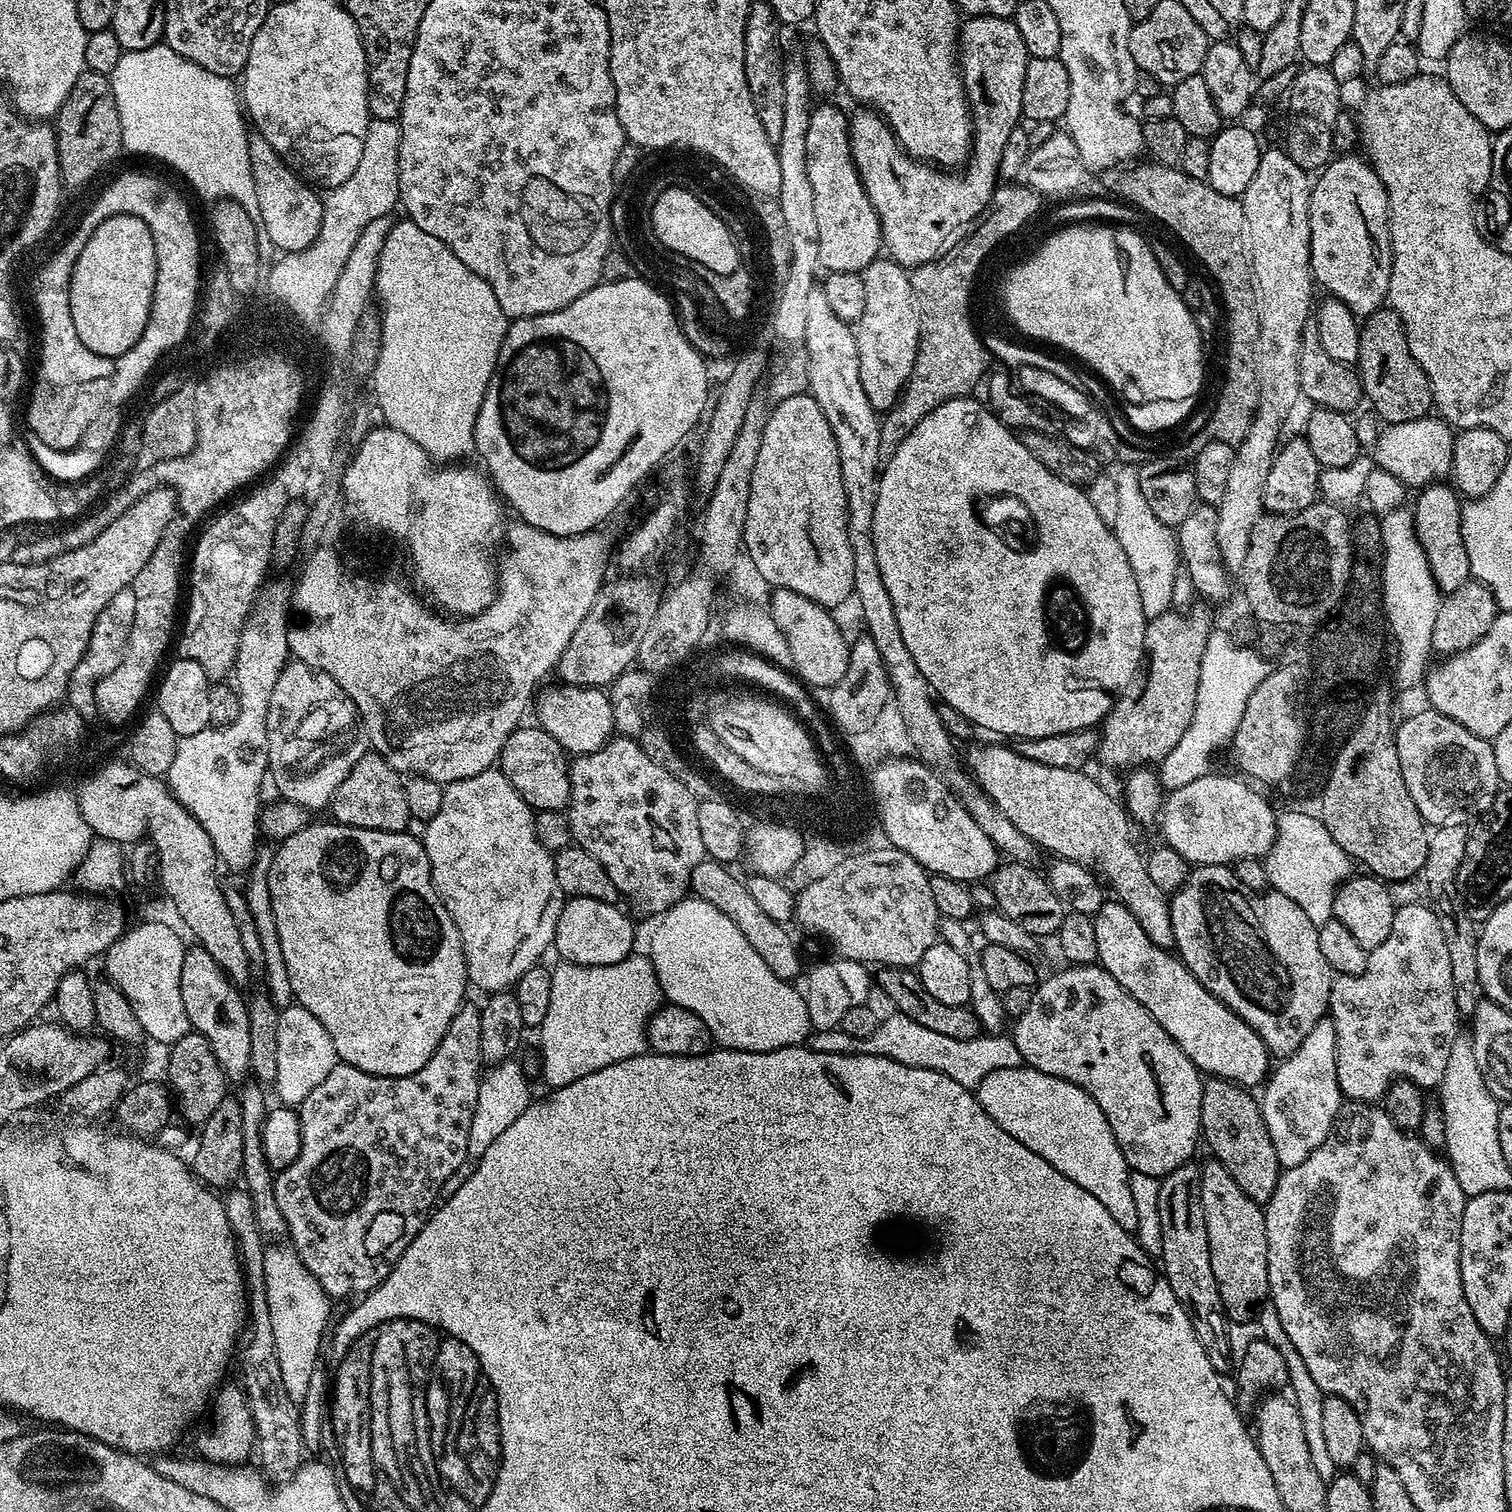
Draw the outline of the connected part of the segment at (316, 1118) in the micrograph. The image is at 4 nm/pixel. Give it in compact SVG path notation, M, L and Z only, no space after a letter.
M465 1002L454 1014L454 1018L450 1018L450 1026L446 1034L442 1034L442 1042L438 1042L434 1054L426 1062L426 1066L422 1066L422 1070L409 1076L371 1076L354 1066L338 1062L334 1070L330 1070L330 1074L326 1074L326 1078L322 1078L322 1082L318 1082L318 1086L314 1086L314 1090L310 1090L310 1094L306 1094L306 1098L298 1106L302 1126L302 1150L298 1150L298 1158L294 1158L290 1166L281 1168L275 1173L274 1194L278 1202L278 1210L282 1210L282 1218L286 1218L287 1239L302 1258L306 1270L318 1280L329 1298L348 1296L351 1292L367 1294L380 1285L390 1274L390 1270L396 1264L396 1259L404 1253L406 1246L410 1246L410 1242L422 1230L425 1220L428 1219L437 1203L442 1182L446 1182L446 1178L450 1178L450 1174L454 1174L454 1170L458 1170L458 1166L462 1166L462 1162L469 1159L470 1122L472 1111L478 1102L482 1075L481 1042L480 1008L472 1005L471 1002Z

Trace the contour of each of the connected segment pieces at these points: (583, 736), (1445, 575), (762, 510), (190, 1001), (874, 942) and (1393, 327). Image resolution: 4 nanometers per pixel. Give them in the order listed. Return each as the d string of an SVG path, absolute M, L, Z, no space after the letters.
M561 683L560 688L541 687L534 696L535 723L564 747L565 753L583 754L598 750L613 739L614 727L609 695L604 688L580 688Z
M1448 482L1426 484L1415 495L1416 505L1411 505L1410 511L1416 527L1416 537L1426 554L1434 582L1441 593L1450 593L1470 578L1470 558L1466 558L1466 542L1462 542L1461 497Z
M810 394L786 398L768 413L762 446L758 446L758 462L754 462L752 471L742 548L772 588L794 590L794 594L802 594L802 598L810 598L829 610L853 595L854 554L850 554L838 442L834 442L834 430L830 430L822 406Z
M199 946L189 947L182 958L181 988L191 1027L205 1036L218 1065L225 1072L226 1080L243 1081L250 1072L250 1018L248 1000L240 997L243 996L241 989L230 982L218 962L214 962L214 958L210 958L210 954Z
M891 846L880 850L866 850L845 855L829 872L812 880L801 892L795 893L795 923L800 923L808 932L828 940L837 957L857 960L865 966L883 966L912 970L919 965L922 954L937 943L941 914L934 906L934 897L930 895L928 873L922 865L914 862L910 854Z
M1390 306L1363 317L1360 324L1358 375L1363 399L1372 403L1373 410L1384 419L1385 425L1414 422L1433 411L1430 382L1422 366L1414 362L1402 322Z

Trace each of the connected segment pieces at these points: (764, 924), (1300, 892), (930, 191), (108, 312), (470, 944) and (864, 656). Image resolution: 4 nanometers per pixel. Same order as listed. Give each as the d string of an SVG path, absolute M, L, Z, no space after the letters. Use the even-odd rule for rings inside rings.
M711 858L700 860L698 866L694 866L690 885L691 895L702 898L706 902L710 902L710 906L722 910L722 914L726 914L734 922L734 926L738 926L738 930L742 930L746 942L750 942L750 946L754 946L758 958L762 958L762 962L766 962L766 966L770 966L770 974L774 974L779 980L795 981L795 976L797 975L797 979L802 972L800 952L796 949L791 934L784 929L787 927L781 921L768 917L757 905L755 898L750 895L750 890L746 890L744 880L736 877L728 868L731 867L727 863L718 860Z
M1300 810L1279 813L1277 836L1263 865L1269 887L1296 902L1318 926L1333 917L1334 894L1352 872L1352 859L1330 836L1322 820Z
M974 16L961 23L958 63L964 93L968 96L968 106L972 110L972 146L966 167L963 169L964 180L959 180L951 171L929 166L908 155L900 147L895 134L888 129L888 123L879 112L860 110L864 112L849 119L848 137L852 157L866 194L880 219L883 247L897 264L903 264L911 270L949 252L952 245L961 239L960 228L967 229L973 222L979 221L991 205L992 196L998 187L999 164L1002 162L1006 140L1022 120L1022 82L1026 82L1026 66L1029 59L1026 45L1022 43L1022 34L1018 34L1015 19L1006 16Z
M118 214L114 218L103 220L98 226L98 230L94 230L94 234L90 234L86 246L82 246L82 254L78 254L78 262L74 262L72 277L70 278L70 314L74 317L74 330L78 330L78 338L82 338L82 346L94 350L94 354L102 354L109 358L124 355L126 351L130 350L142 338L143 331L146 329L146 324L151 316L155 274L154 238L150 226L146 222L142 222L142 218L130 214Z
M493 766L482 774L447 785L438 814L427 823L422 843L430 862L432 885L454 926L458 926L469 985L481 988L484 994L511 989L526 970L541 963L540 955L553 947L558 914L566 899L554 874L553 853L542 846L535 834L534 810L510 786L499 767Z
M860 634L855 641L851 641L848 649L848 661L846 662L846 674L838 678L834 687L827 689L828 712L831 723L840 727L844 734L858 731L866 731L875 725L883 714L884 707L890 704L890 689L886 666L882 662L882 654L878 654L878 646L867 634Z

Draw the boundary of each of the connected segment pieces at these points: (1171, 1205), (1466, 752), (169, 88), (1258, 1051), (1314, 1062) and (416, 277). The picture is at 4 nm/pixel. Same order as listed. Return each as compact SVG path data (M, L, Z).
M1195 1163L1178 1166L1178 1170L1160 1180L1158 1222L1162 1222L1158 1253L1162 1275L1170 1282L1170 1290L1174 1290L1174 1298L1178 1298L1182 1310L1186 1310L1190 1326L1194 1326L1194 1334L1198 1334L1198 1343L1202 1345L1202 1350L1206 1350L1206 1358L1210 1358L1210 1366L1214 1366L1218 1373L1231 1373L1234 1352L1232 1356L1232 1340L1228 1337L1230 1321L1224 1315L1218 1282L1214 1282L1214 1270L1210 1270L1206 1218L1200 1201L1200 1170Z
M1425 708L1395 729L1402 778L1422 819L1431 827L1463 821L1463 816L1487 813L1502 781L1491 741L1466 730L1441 712Z
M163 42L146 50L124 51L122 58L118 58L118 66L114 66L110 79L114 102L118 102L118 118L122 122L123 151L165 160L174 171L181 172L188 179L189 186L198 195L205 196L208 202L238 202L238 206L242 206L242 210L250 214L250 222L254 222L254 234L258 238L261 261L271 261L277 255L278 249L274 242L270 242L270 234L266 231L266 226L262 226L262 214L258 214L258 194L254 194L254 174L250 174L250 128L242 111L242 96L237 85L235 88L232 85L235 83L227 76L214 74L182 58L182 54L178 54L169 44Z
M1115 898L1105 899L1101 908L1092 916L1092 921L1094 939L1098 941L1100 967L1110 973L1155 1018L1158 1026L1162 1026L1162 1030L1166 1030L1166 1034L1174 1038L1176 1045L1190 1058L1190 1062L1194 1062L1194 1066L1199 1068L1201 1073L1241 1086L1260 1086L1265 1083L1270 1072L1270 1053L1262 1038L1258 1038L1258 1034L1250 1025L1242 1022L1242 1018L1238 1018L1221 1000L1210 994L1210 990L1206 990L1202 982L1194 978L1194 974L1185 966L1179 955L1150 942L1146 930L1138 926L1138 918L1134 918L1134 914L1130 914L1130 910L1126 910L1126 906Z
M1325 1016L1318 1021L1298 1050L1285 1057L1280 1064L1271 1071L1263 1087L1260 1111L1281 1167L1285 1169L1300 1165L1331 1135L1335 1119L1342 1110L1332 1020Z
M407 218L397 219L392 225L390 234L386 234L386 242L382 242L382 254L378 258L378 266L376 267L376 282L374 285L374 296L378 301L380 299L379 322L380 322L380 353L377 356L376 367L373 369L370 375L370 384L372 382L372 388L376 391L376 404L380 407L380 412L385 416L387 427L397 428L402 430L402 434L406 434L406 438L414 438L414 442L418 442L418 446L422 446L422 450L426 450L426 454L432 457L436 462L452 462L457 458L464 458L460 456L472 456L476 451L476 443L474 442L474 426L476 425L476 419L478 418L478 410L482 406L482 398L486 394L486 386L490 382L492 377L492 371L496 365L496 359L498 358L498 350L502 346L504 336L508 333L508 326L510 323L510 317L502 310L502 306L498 306L498 298L494 298L494 290L490 290L490 286L486 286L486 282L482 282L482 278L478 278L478 274L474 274L474 270L469 270L467 266L456 257L454 250L450 250L450 246L446 246L442 242L438 242L438 238L434 238L434 234L426 234L426 230L420 229L419 226L414 226L414 222Z

